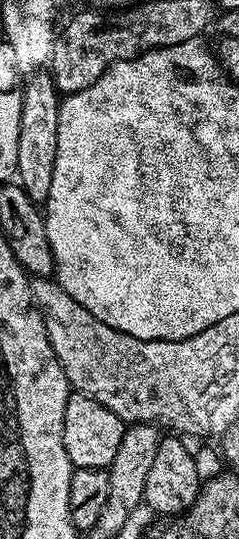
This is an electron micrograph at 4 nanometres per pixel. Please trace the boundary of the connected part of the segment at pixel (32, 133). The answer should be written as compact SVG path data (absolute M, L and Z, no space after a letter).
M38 72L28 79L25 90L20 91L21 119L19 120L19 160L17 161L16 181L31 196L31 200L43 204L51 192L51 176L55 172L55 148L59 148L59 108L61 98L52 73Z

